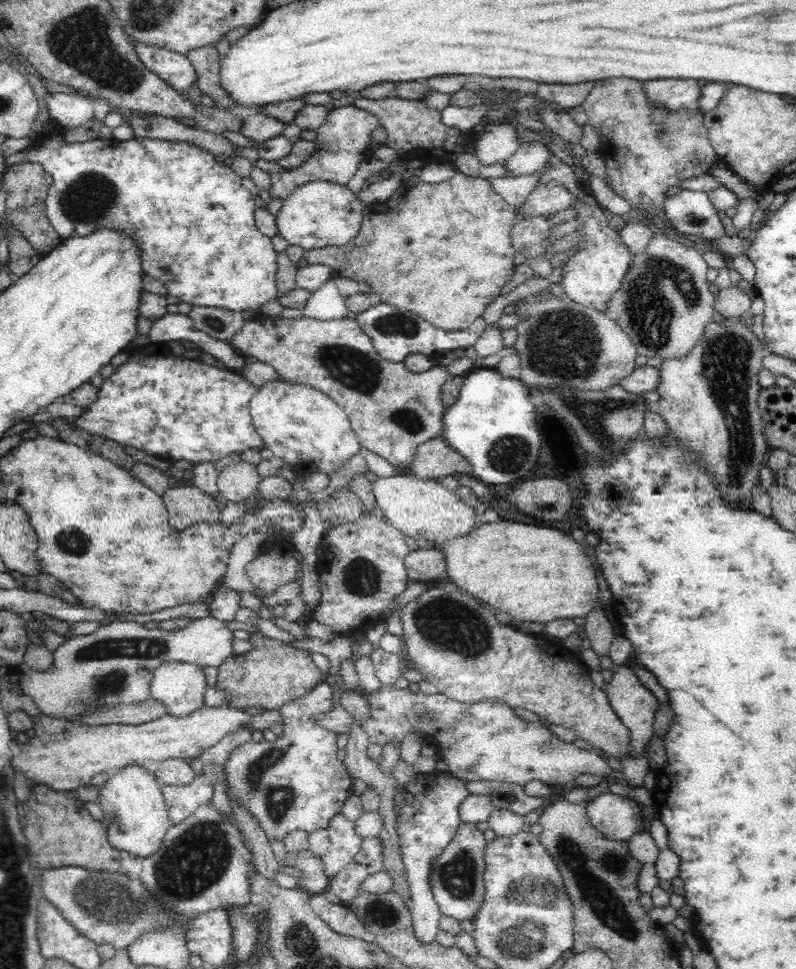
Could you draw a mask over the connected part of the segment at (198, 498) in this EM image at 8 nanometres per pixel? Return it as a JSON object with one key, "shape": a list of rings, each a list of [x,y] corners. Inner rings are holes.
{"shape":[[[194,485],[170,488],[161,498],[167,509],[169,524],[177,532],[197,522],[216,522],[225,506],[222,496],[220,499],[209,496]]]}

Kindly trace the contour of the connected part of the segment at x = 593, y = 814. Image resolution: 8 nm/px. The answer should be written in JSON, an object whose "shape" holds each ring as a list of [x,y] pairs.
{"shape":[[[610,791],[585,804],[590,823],[612,841],[627,841],[636,834],[638,811],[630,799]]]}

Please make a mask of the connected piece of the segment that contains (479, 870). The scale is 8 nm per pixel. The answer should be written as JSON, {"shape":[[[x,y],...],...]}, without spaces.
{"shape":[[[461,823],[456,830],[455,838],[448,842],[444,850],[436,856],[432,862],[432,874],[430,874],[430,886],[434,901],[443,915],[455,918],[456,920],[471,920],[478,913],[480,906],[484,904],[484,848],[487,841],[484,833],[475,824]]]}

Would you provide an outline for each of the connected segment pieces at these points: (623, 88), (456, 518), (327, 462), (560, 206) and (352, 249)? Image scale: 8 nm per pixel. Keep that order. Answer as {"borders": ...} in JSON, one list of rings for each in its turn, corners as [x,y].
{"borders":[[[[608,78],[594,83],[586,100],[581,104],[587,114],[587,124],[600,135],[602,142],[601,158],[606,166],[605,183],[622,199],[629,204],[631,210],[640,210],[646,214],[644,220],[628,221],[619,230],[621,240],[628,247],[629,253],[640,254],[646,252],[648,240],[652,238],[652,230],[648,224],[652,224],[652,218],[664,210],[666,190],[676,186],[680,180],[688,180],[705,175],[717,160],[716,152],[711,146],[708,131],[703,123],[703,111],[672,111],[662,109],[644,91],[644,82],[632,78]]],[[[393,475],[380,477],[372,491],[380,510],[392,526],[413,538],[421,550],[441,550],[446,541],[472,533],[476,529],[476,512],[464,504],[456,492],[432,479]]],[[[282,380],[266,382],[252,397],[249,411],[253,425],[262,437],[264,448],[271,450],[274,457],[282,458],[285,464],[292,466],[294,470],[305,476],[318,471],[318,473],[328,473],[329,477],[332,472],[341,467],[345,460],[358,454],[362,447],[349,424],[345,410],[330,397],[309,386],[290,384]]],[[[548,181],[540,183],[532,189],[522,205],[520,213],[524,217],[533,217],[534,213],[547,213],[548,211],[560,211],[576,206],[580,199],[572,195],[562,183],[558,181]]],[[[457,171],[452,178],[439,182],[438,184],[430,184],[420,182],[411,187],[408,183],[402,184],[386,202],[380,202],[378,206],[364,206],[363,219],[359,226],[359,231],[347,243],[333,247],[318,247],[316,249],[305,250],[303,252],[304,260],[307,260],[308,265],[323,264],[328,265],[332,271],[333,278],[348,278],[356,280],[356,283],[366,282],[372,287],[380,302],[389,304],[399,309],[412,311],[426,321],[431,322],[435,327],[440,327],[444,330],[464,330],[468,328],[477,318],[482,317],[486,306],[494,302],[502,288],[508,283],[509,275],[512,269],[515,268],[514,252],[509,244],[509,230],[515,222],[515,209],[510,203],[504,200],[502,195],[496,193],[492,189],[492,185],[488,183],[488,179],[484,177],[476,177],[476,175],[465,175]]]]}

